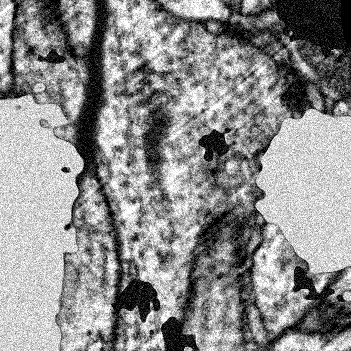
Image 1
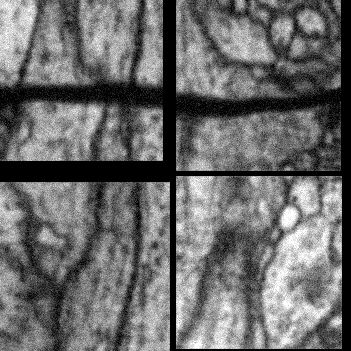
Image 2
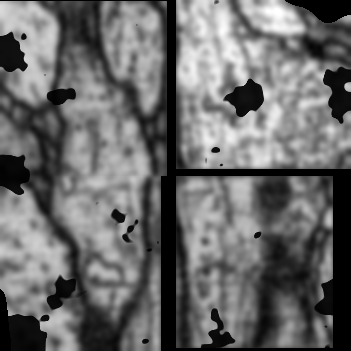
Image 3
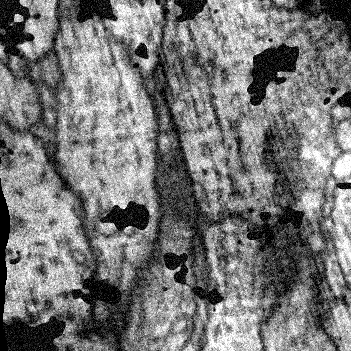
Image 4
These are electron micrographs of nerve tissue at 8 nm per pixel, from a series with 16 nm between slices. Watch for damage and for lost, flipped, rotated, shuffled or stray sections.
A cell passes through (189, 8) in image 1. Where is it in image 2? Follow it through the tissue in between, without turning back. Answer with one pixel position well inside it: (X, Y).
(238, 38)

